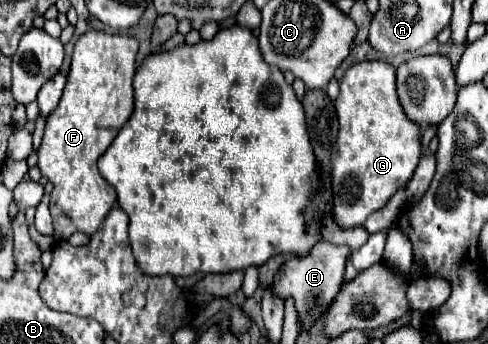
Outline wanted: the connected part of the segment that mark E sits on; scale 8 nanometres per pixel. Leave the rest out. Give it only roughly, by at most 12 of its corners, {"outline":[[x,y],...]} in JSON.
{"outline":[[317,242],[273,280],[299,322],[321,322],[339,292],[347,246]]}

